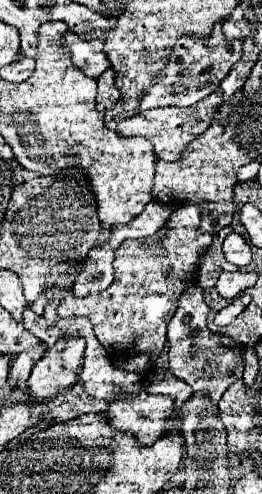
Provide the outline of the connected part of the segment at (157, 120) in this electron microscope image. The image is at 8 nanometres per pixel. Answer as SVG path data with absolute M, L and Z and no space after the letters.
M215 91L205 97L205 103L197 103L193 107L185 107L185 109L183 107L159 107L159 109L151 109L151 111L141 111L141 113L133 115L131 119L119 121L117 131L119 131L119 135L125 135L125 137L135 137L135 135L147 137L153 143L155 155L159 159L177 161L177 159L181 159L181 153L185 151L185 147L199 133L203 133L209 127L219 105L221 105L221 93Z

